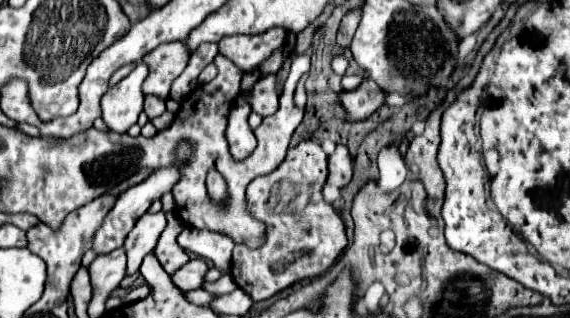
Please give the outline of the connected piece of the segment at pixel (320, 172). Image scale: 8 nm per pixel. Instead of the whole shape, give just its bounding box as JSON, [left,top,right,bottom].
[231,139,347,302]

